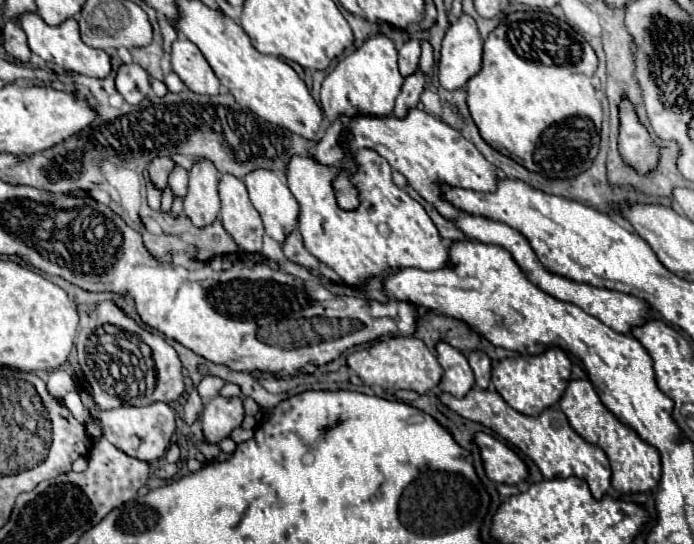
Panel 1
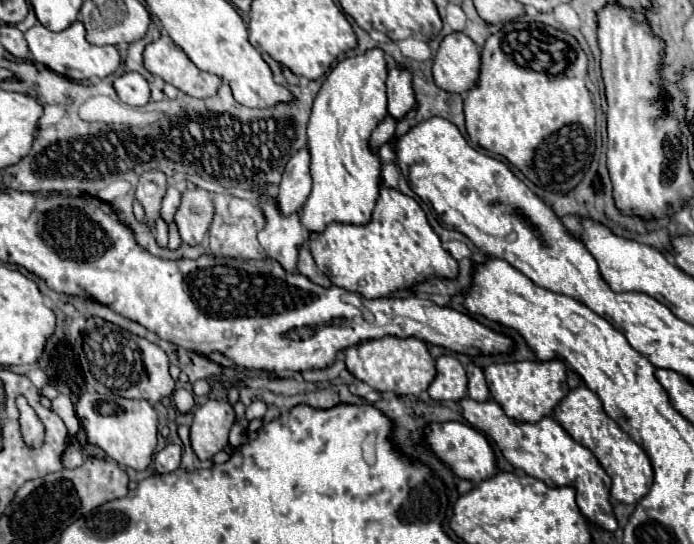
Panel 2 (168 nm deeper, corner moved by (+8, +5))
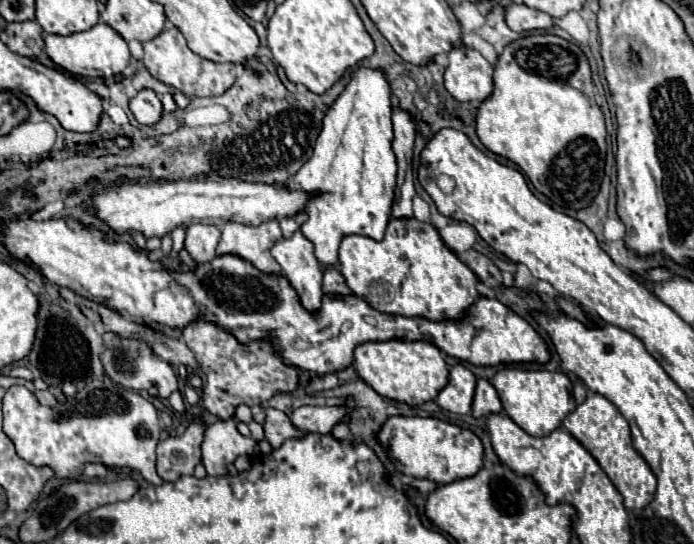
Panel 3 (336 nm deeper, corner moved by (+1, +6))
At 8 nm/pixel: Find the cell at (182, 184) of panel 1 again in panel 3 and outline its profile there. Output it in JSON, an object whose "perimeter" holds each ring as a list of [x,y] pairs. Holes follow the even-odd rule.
{"perimeter":[[[176,228],[170,236],[172,236],[172,240],[174,240],[174,250],[172,250],[172,252],[174,252],[174,256],[178,258],[180,266],[184,266],[184,262],[182,262],[182,260],[180,260],[180,256],[178,256],[178,254],[180,254],[180,250],[184,248],[184,228]]]}

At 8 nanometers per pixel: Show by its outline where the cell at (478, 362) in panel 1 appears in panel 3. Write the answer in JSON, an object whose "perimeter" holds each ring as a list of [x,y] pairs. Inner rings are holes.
{"perimeter":[[[478,380],[474,404],[472,404],[472,414],[476,418],[486,418],[490,414],[502,414],[500,398],[488,380]]]}

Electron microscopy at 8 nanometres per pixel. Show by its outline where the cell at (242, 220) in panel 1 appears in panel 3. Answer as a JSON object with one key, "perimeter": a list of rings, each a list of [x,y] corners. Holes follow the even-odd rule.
{"perimeter":[[[278,220],[262,222],[260,226],[246,226],[230,222],[222,228],[222,240],[218,244],[218,254],[234,254],[242,260],[252,262],[260,272],[280,276],[282,270],[272,258],[270,248],[282,238]]]}

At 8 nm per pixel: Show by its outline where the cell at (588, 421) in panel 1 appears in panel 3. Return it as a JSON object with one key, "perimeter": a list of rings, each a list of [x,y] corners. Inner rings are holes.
{"perimeter":[[[600,394],[588,396],[582,404],[576,406],[572,414],[566,416],[566,420],[562,422],[562,428],[570,432],[596,458],[596,462],[606,472],[610,482],[622,494],[624,506],[628,510],[642,510],[644,506],[652,502],[654,492],[656,492],[656,476],[652,474],[644,458],[634,450],[630,426],[610,400],[606,400]]]}

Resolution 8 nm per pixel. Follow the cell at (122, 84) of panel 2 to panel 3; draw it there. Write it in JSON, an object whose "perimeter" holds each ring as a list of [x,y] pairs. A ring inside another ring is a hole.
{"perimeter":[[[140,90],[136,98],[130,100],[130,110],[134,118],[144,126],[154,126],[162,118],[162,102],[152,90]]]}

